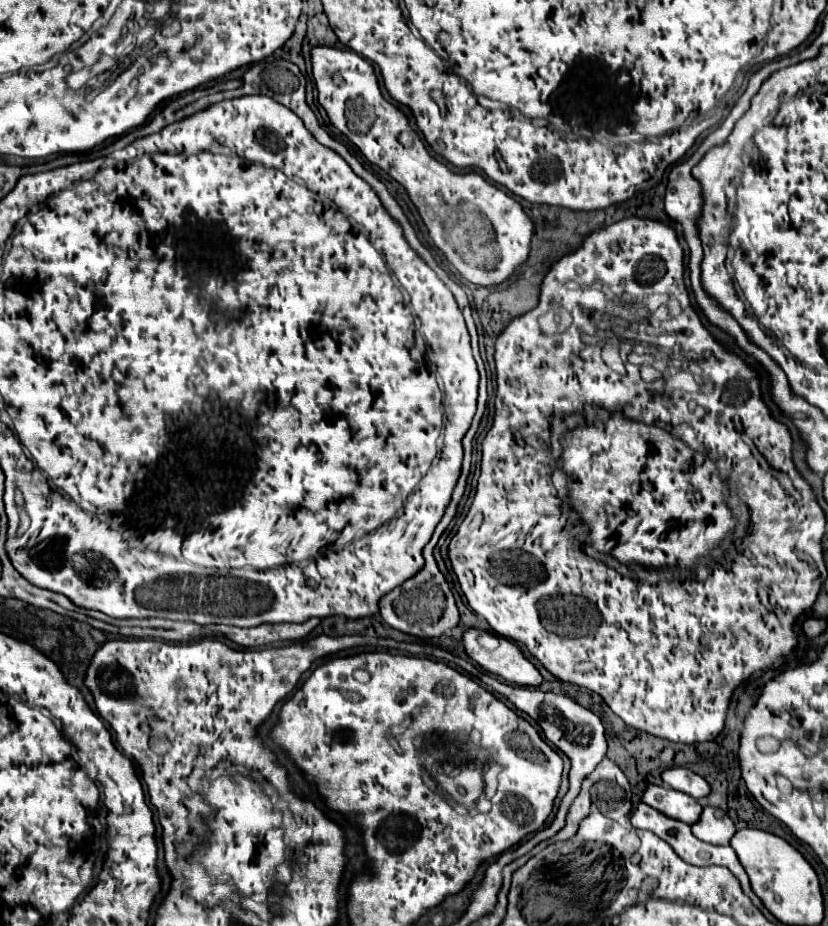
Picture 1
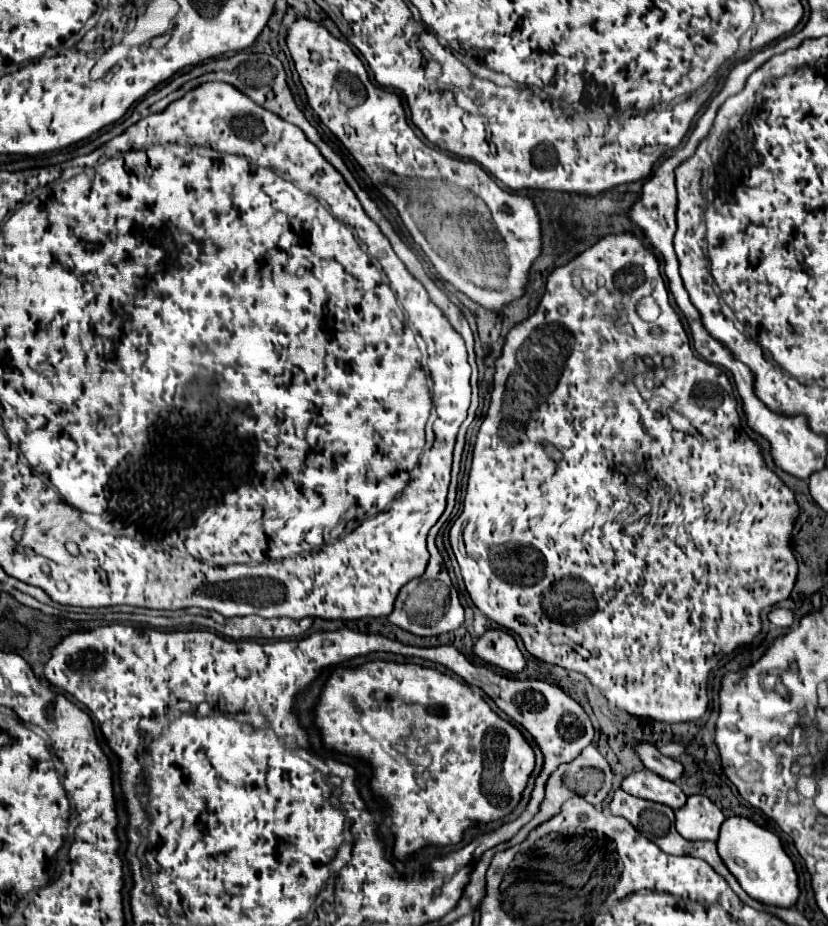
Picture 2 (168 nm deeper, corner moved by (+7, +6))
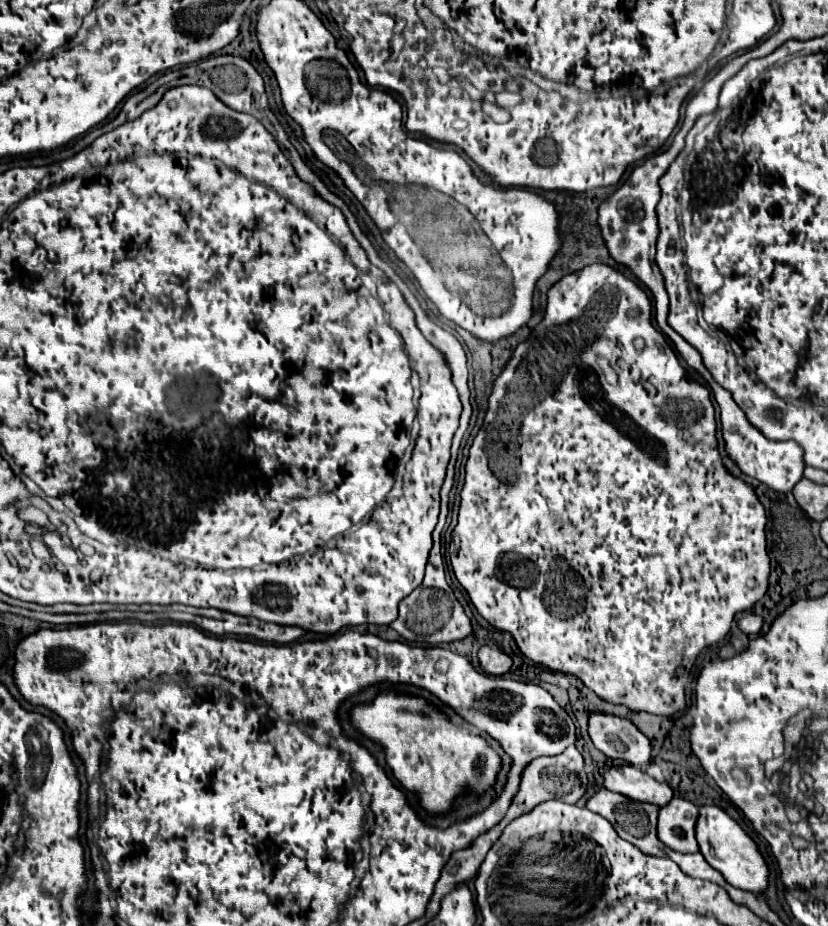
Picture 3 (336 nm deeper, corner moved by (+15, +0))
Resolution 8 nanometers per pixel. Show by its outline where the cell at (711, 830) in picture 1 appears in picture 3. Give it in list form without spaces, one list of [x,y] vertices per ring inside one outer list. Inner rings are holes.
[[[674,797],[660,807],[658,813],[658,839],[678,853],[696,853],[698,841],[694,835],[698,807],[682,797]]]

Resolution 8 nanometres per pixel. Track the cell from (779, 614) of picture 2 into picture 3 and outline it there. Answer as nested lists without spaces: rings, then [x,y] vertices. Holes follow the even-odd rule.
[[[748,613],[748,615],[744,615],[740,621],[738,621],[738,629],[740,631],[744,631],[744,633],[758,633],[760,629],[762,629],[762,617],[758,617],[758,615],[752,615],[752,613]]]

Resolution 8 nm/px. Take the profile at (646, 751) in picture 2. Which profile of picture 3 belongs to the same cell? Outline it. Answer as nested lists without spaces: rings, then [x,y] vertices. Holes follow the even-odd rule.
[[[594,711],[588,715],[588,735],[594,747],[610,759],[622,759],[630,765],[650,761],[650,741],[630,719]]]

